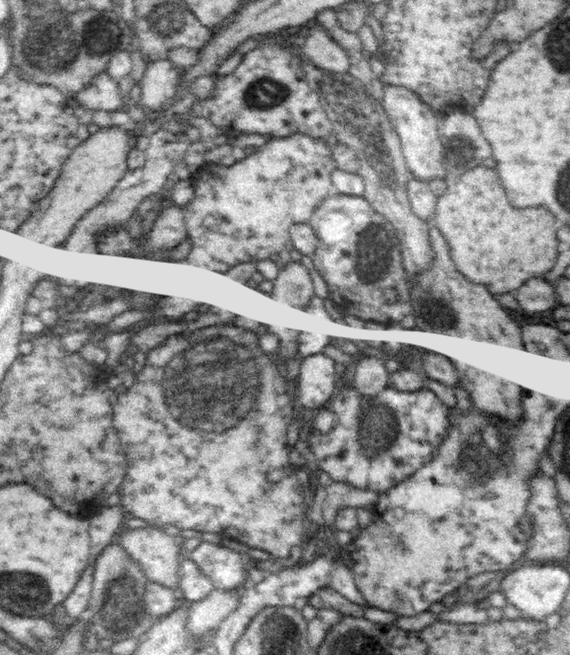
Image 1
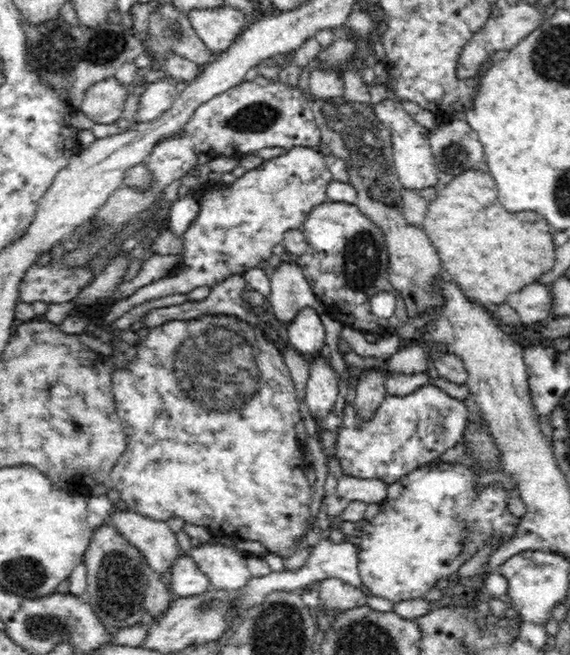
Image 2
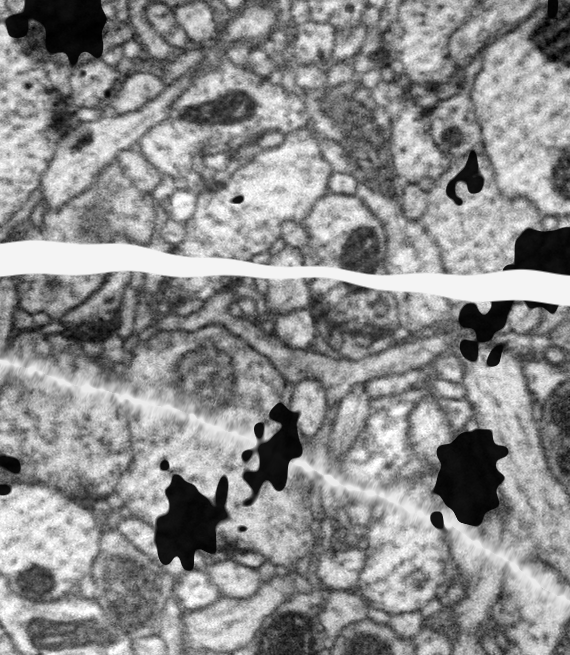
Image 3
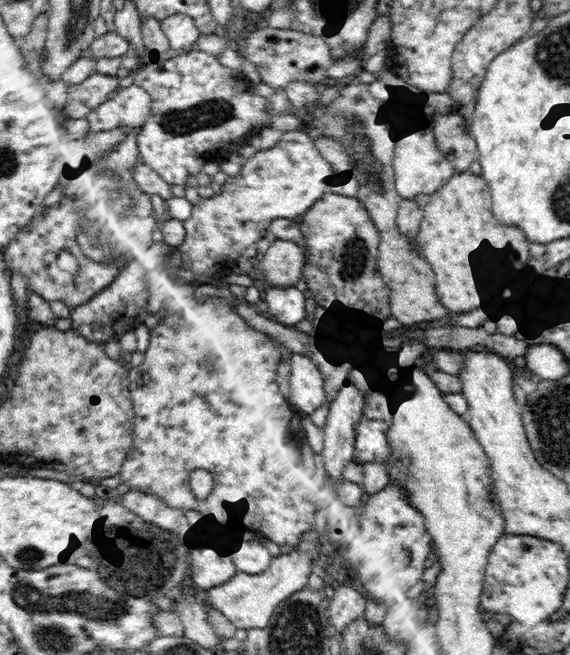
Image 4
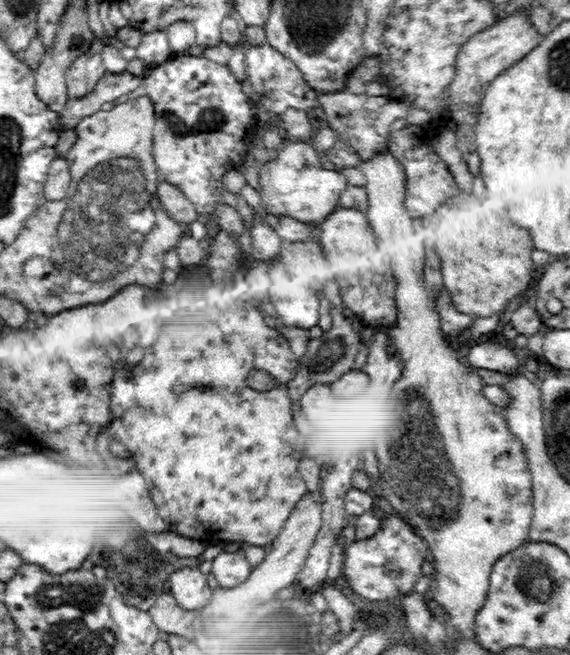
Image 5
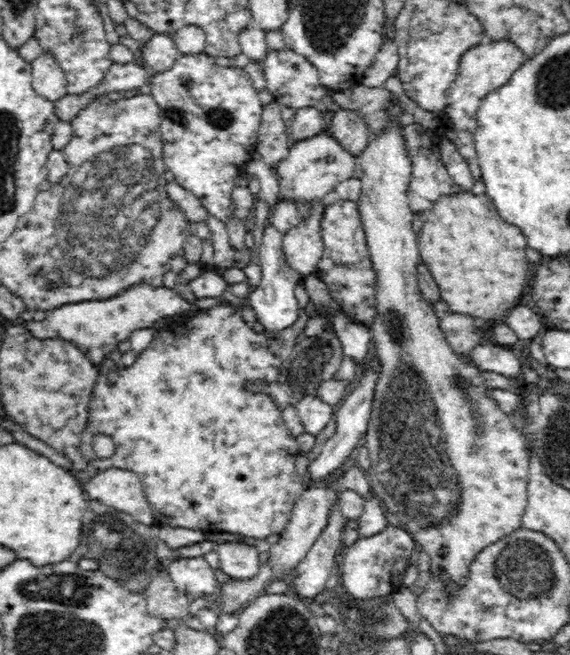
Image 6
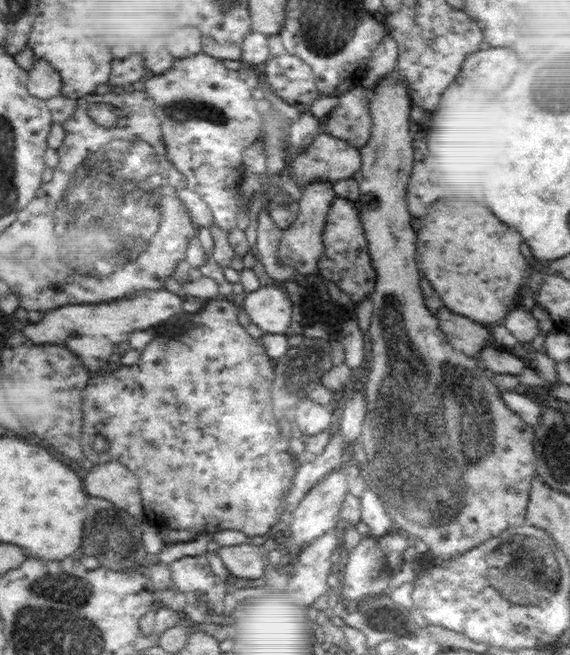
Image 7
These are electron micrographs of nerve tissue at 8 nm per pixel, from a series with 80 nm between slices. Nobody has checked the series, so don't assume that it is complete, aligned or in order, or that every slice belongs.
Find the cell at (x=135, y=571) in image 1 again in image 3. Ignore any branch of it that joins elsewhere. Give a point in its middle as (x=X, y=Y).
(x=131, y=588)

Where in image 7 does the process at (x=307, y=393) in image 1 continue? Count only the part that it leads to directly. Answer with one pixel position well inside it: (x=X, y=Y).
(x=311, y=418)

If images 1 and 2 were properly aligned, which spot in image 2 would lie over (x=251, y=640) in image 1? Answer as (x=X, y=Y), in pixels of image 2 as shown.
(x=249, y=634)

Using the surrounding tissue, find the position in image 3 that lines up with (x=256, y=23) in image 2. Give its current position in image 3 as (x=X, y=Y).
(x=240, y=8)

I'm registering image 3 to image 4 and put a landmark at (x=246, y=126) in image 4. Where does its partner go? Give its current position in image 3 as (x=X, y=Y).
(x=257, y=122)

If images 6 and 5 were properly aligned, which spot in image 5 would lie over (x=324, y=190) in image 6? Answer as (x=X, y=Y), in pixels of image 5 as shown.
(x=325, y=198)

